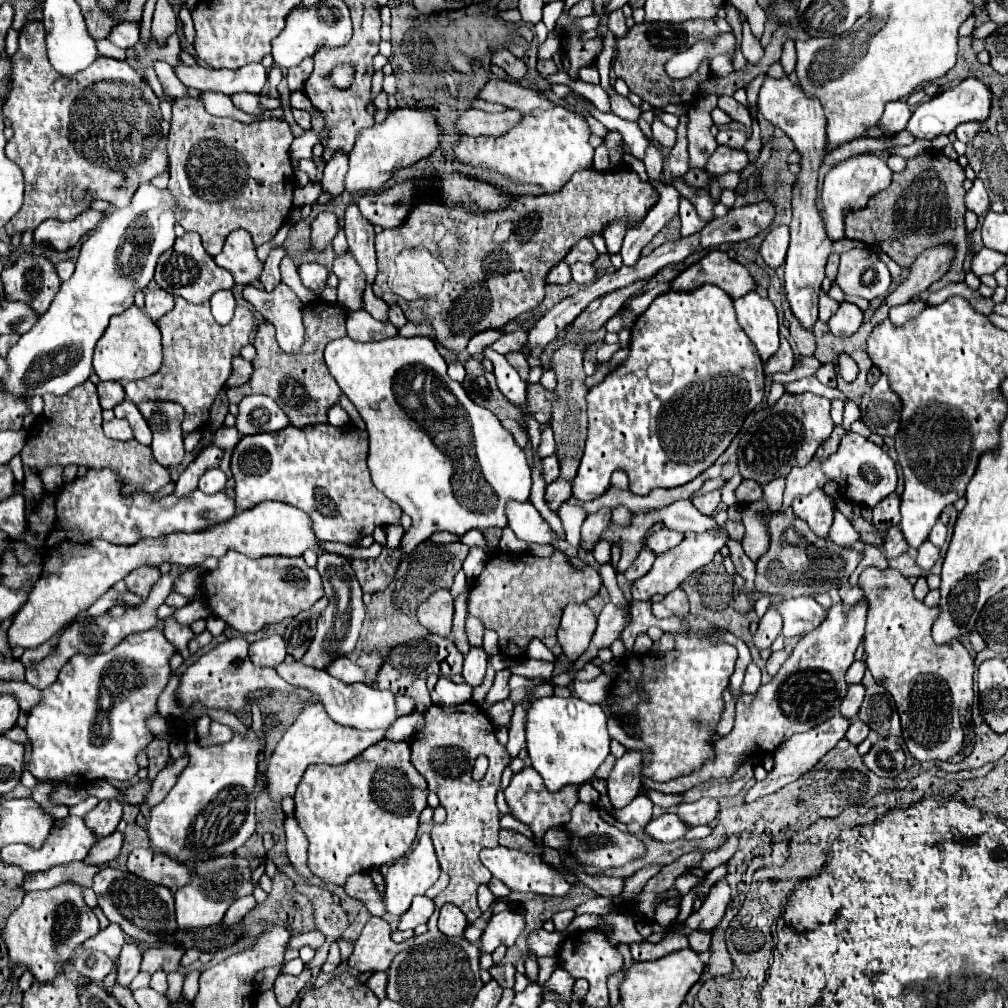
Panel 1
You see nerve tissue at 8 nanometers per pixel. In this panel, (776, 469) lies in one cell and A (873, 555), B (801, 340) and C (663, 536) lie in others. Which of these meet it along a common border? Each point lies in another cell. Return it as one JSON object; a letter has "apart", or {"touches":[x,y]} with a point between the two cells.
{"A":"apart","B":"apart","C":"apart"}

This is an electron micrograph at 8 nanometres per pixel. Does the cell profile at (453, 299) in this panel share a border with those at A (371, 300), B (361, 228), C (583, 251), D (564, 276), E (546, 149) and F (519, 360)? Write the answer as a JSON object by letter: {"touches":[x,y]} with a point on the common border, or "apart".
{"A":{"touches":[377,295]},"B":{"touches":[375,258]},"C":{"touches":[574,246]},"D":{"touches":[551,269]},"E":{"touches":[569,179]},"F":"apart"}

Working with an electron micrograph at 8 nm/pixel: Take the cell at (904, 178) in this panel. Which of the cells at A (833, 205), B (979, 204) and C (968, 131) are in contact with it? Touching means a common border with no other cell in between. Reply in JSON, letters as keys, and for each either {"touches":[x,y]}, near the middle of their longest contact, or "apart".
{"A":{"touches":[865,205]},"B":{"touches":[964,202]},"C":"apart"}

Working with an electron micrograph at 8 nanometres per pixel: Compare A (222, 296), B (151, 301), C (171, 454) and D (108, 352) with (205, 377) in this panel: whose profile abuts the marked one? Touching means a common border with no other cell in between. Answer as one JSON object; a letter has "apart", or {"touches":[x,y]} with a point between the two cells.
{"A":{"touches":[216,320]},"B":{"touches":[167,311]},"C":{"touches":[172,401]},"D":{"touches":[161,361]}}

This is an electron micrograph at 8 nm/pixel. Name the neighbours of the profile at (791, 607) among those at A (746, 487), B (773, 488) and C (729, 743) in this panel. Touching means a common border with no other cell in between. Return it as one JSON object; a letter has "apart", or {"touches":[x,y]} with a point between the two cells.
{"A":"apart","B":"apart","C":{"touches":[815,627]}}

